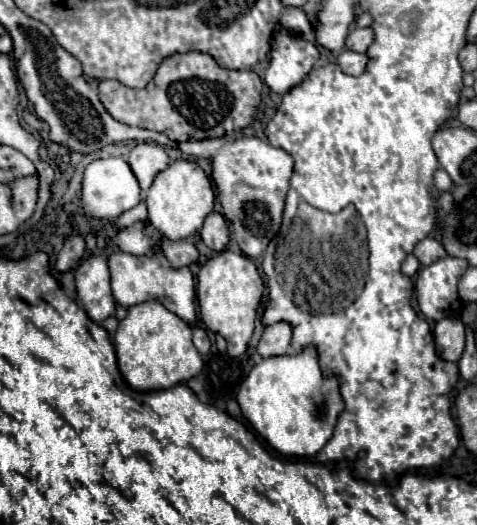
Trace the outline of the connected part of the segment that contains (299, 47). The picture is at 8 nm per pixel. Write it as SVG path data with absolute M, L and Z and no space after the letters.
M280 29L272 39L270 67L266 69L264 81L274 93L288 93L304 81L318 63L318 57L318 49L310 41Z

